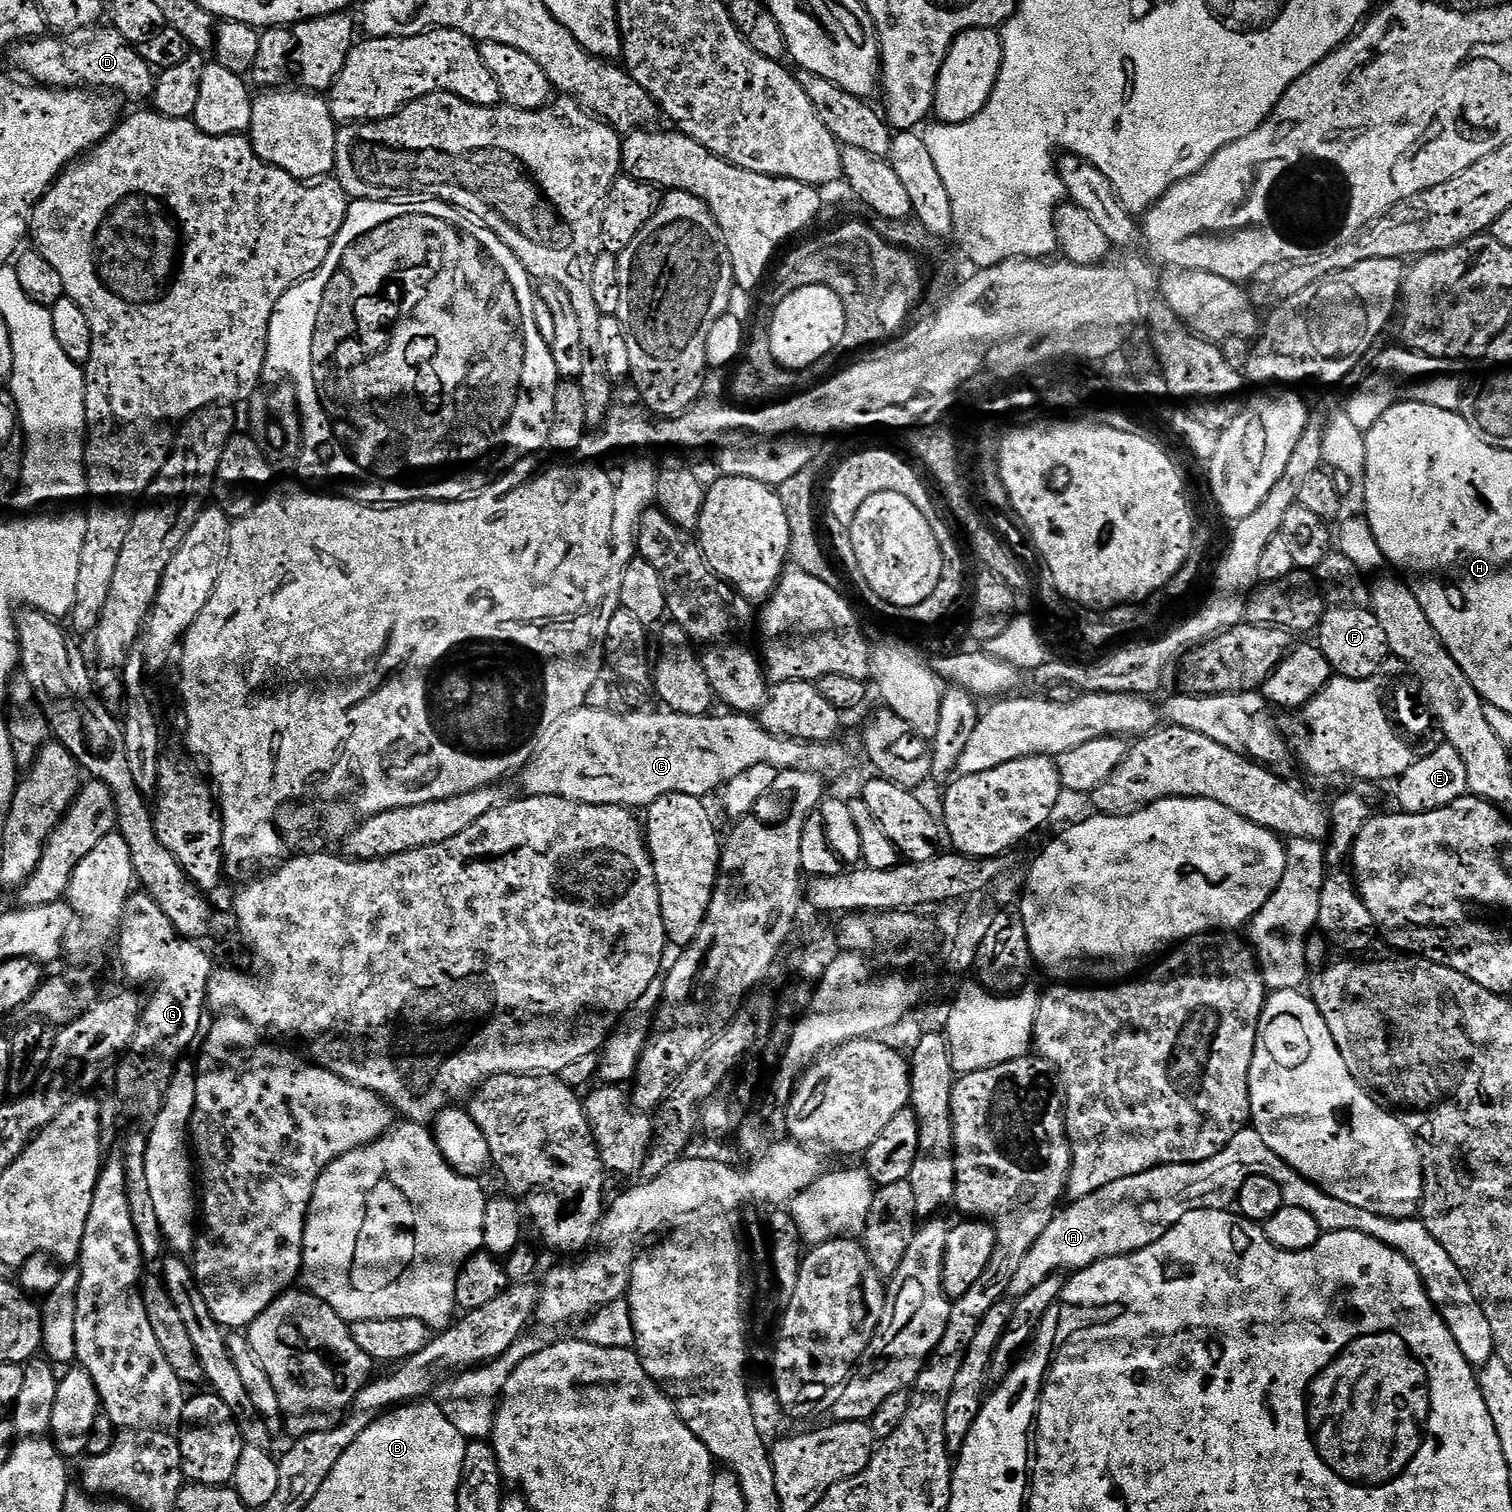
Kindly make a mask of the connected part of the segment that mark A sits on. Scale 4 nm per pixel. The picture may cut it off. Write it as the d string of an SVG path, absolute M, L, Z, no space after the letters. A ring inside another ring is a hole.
M1251 1126L1234 1134L1232 1141L1221 1152L1214 1154L1214 1158L1206 1158L1206 1162L1163 1164L1149 1172L1110 1182L1110 1186L1102 1186L1102 1190L1086 1198L1071 1201L1067 1205L1068 1209L1065 1207L1057 1211L1050 1226L1046 1226L1046 1230L1042 1232L1042 1238L1038 1238L1038 1242L1034 1242L1034 1246L1024 1255L1022 1266L1018 1266L1018 1274L1014 1274L1008 1292L1019 1298L1051 1276L1071 1274L1079 1269L1089 1268L1099 1260L1128 1256L1142 1250L1158 1242L1162 1234L1166 1234L1194 1210L1227 1209L1235 1201L1242 1182L1246 1182L1246 1178L1251 1176L1274 1178L1274 1182L1282 1186L1285 1205L1312 1214L1321 1233L1361 1232L1401 1252L1418 1270L1428 1297L1440 1309L1440 1316L1448 1324L1467 1360L1474 1366L1483 1366L1493 1359L1496 1350L1494 1330L1490 1330L1490 1322L1486 1322L1486 1314L1476 1301L1474 1290L1468 1285L1462 1270L1454 1266L1454 1258L1450 1258L1450 1254L1442 1250L1434 1234L1426 1230L1423 1220L1391 1220L1382 1214L1370 1214L1370 1210L1361 1210L1358 1206L1350 1206L1350 1202L1342 1202L1342 1198L1326 1194L1326 1190L1310 1182L1305 1176L1298 1174L1298 1170L1278 1158L1278 1154L1274 1154L1274 1150L1270 1150L1270 1146L1262 1142L1262 1134L1258 1134Z

